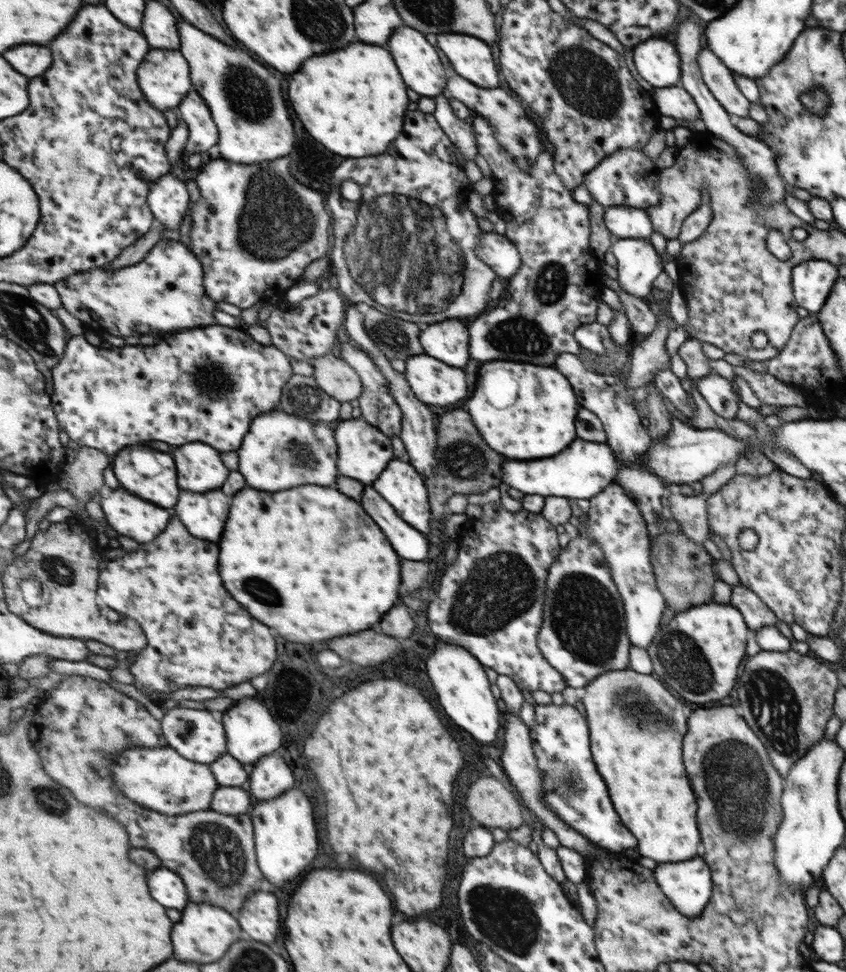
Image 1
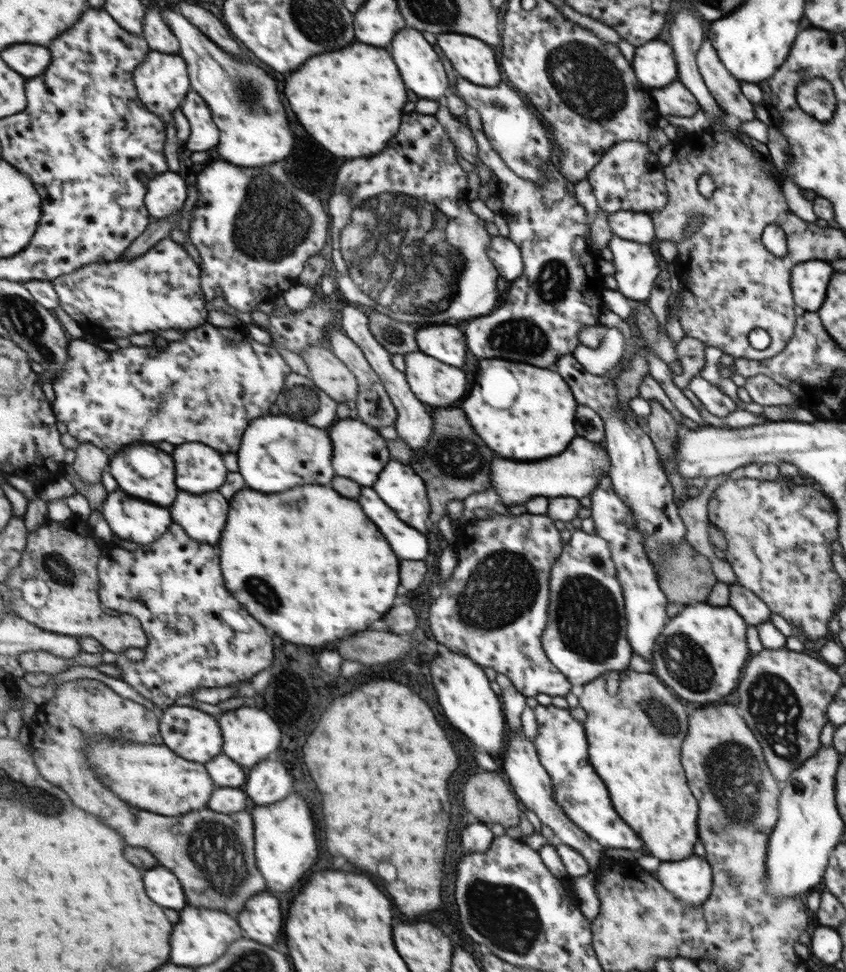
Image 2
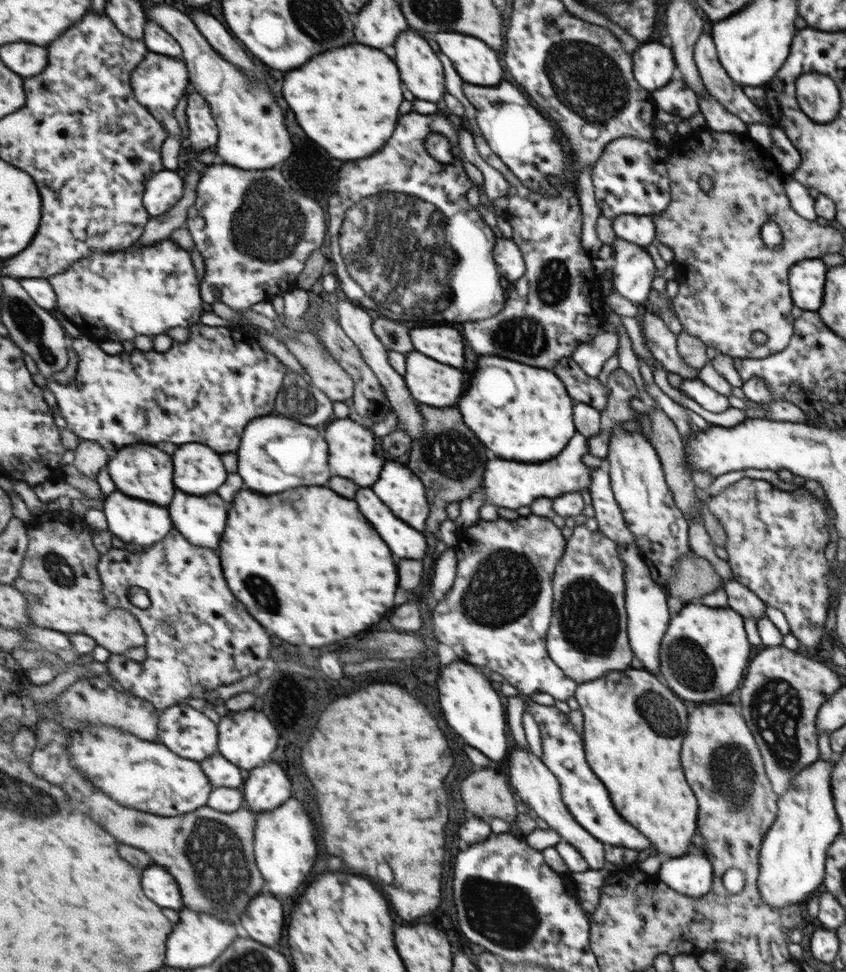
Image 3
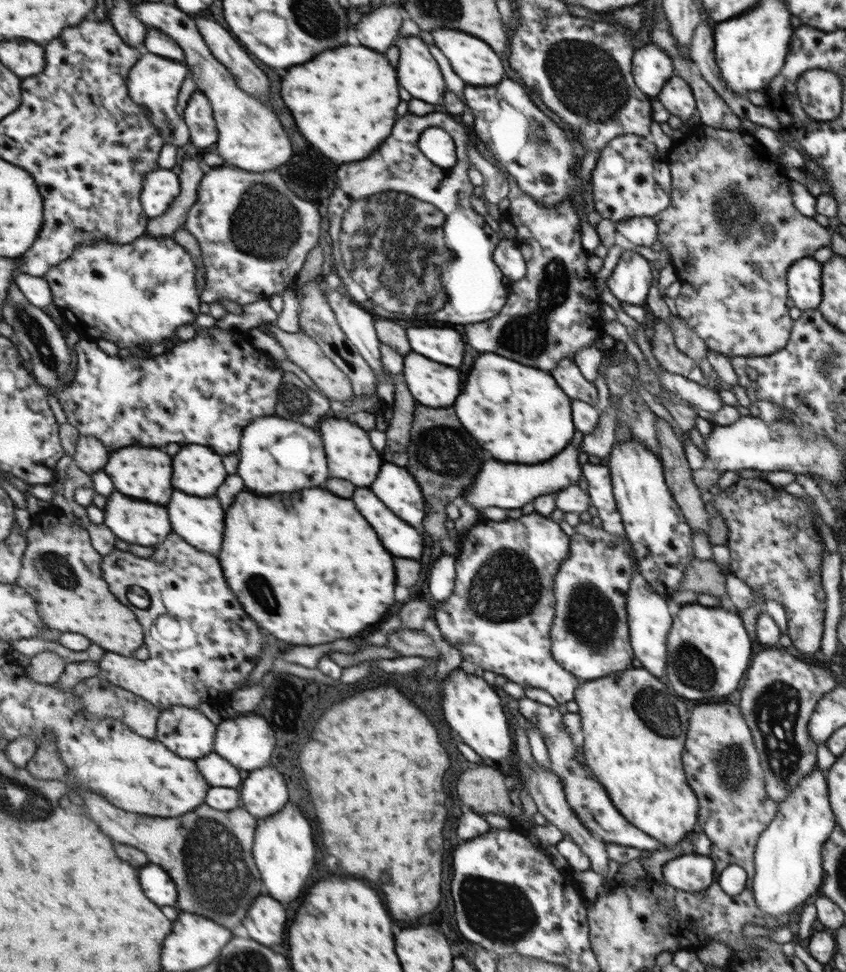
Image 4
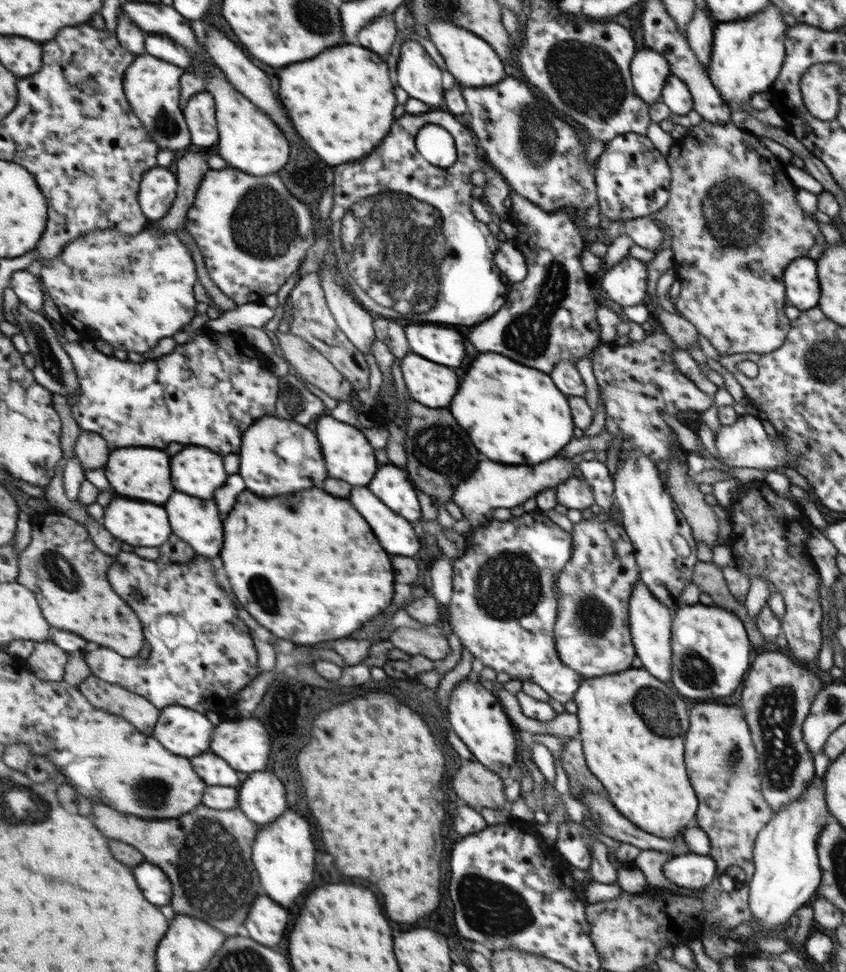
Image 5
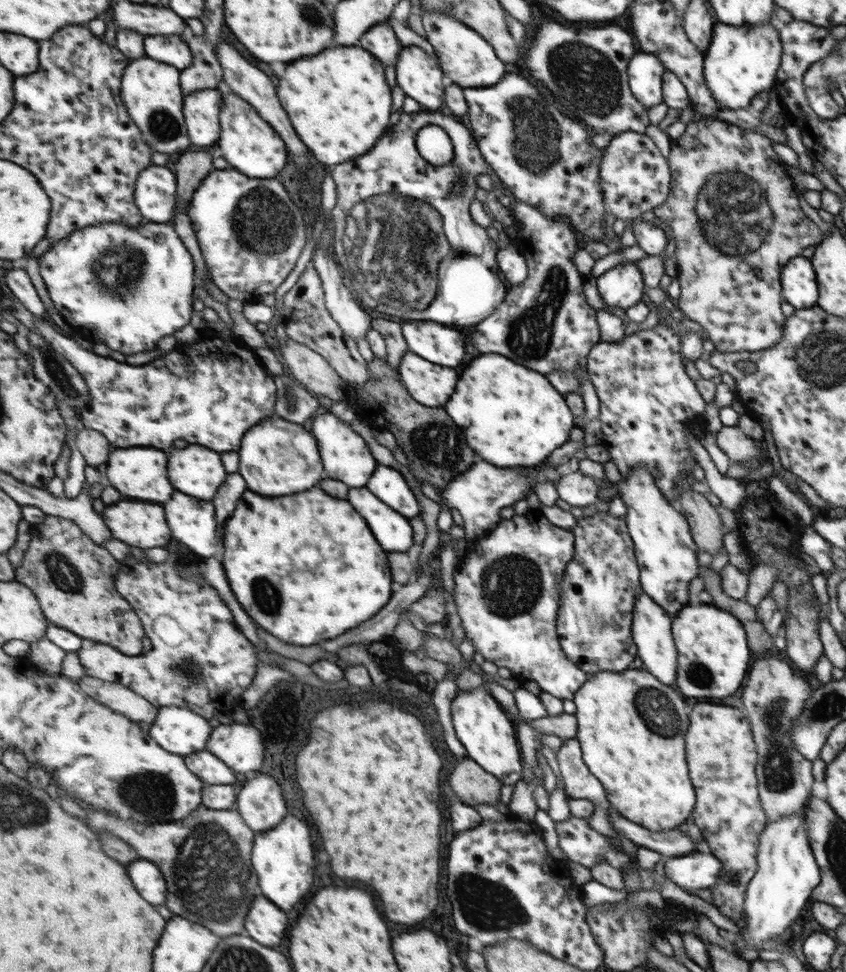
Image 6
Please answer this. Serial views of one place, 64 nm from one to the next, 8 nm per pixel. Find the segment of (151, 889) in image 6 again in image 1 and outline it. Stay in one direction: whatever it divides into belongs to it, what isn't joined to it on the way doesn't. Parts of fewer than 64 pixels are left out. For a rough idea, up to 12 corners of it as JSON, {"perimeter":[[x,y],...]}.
{"perimeter":[[169,868],[149,876],[153,896],[183,912],[191,902],[181,876]]}

